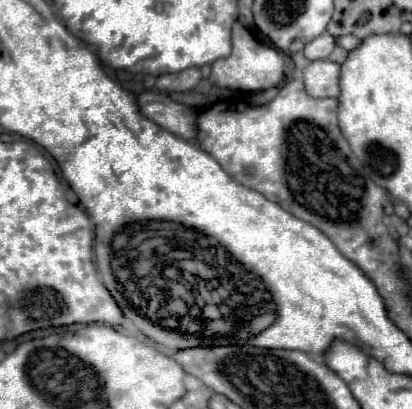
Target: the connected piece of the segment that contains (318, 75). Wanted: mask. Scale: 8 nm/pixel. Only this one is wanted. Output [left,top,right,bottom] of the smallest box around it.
[303,60,341,98]

